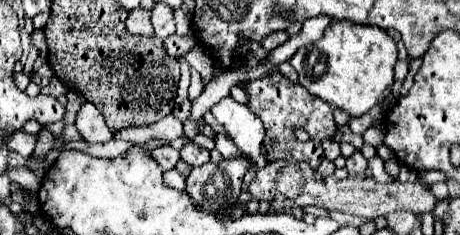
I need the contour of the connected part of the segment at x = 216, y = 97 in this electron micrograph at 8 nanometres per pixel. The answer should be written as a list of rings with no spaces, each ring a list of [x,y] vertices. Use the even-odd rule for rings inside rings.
[[[258,65],[256,69],[244,69],[244,67],[232,67],[222,73],[216,73],[210,83],[204,87],[202,95],[192,99],[192,109],[190,109],[190,121],[198,121],[212,105],[216,105],[220,99],[230,95],[232,85],[242,85],[248,79],[262,77],[266,71],[274,71],[274,65]]]

